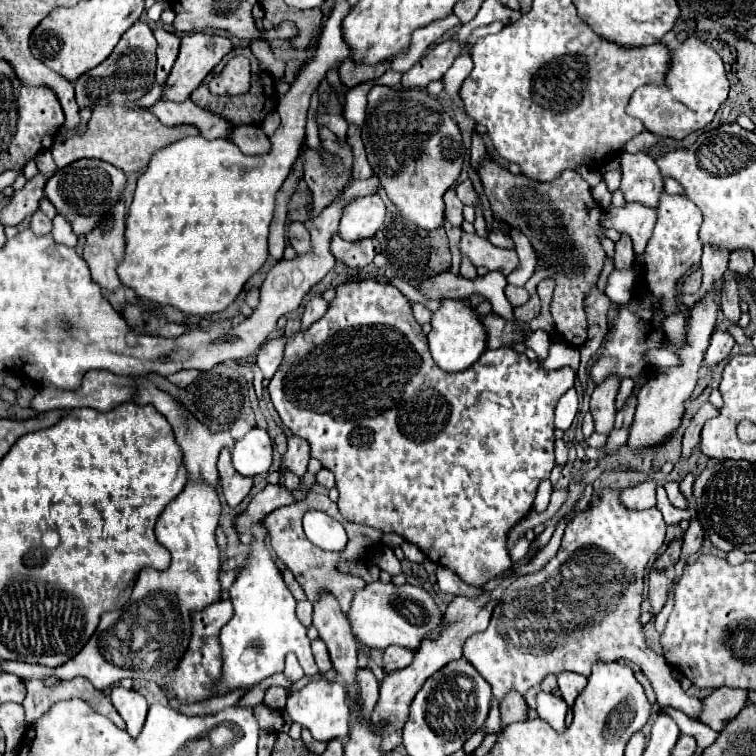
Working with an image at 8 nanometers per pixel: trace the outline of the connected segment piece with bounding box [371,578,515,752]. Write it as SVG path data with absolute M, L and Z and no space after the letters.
M507 578L503 580L495 590L491 592L483 592L479 598L475 600L469 600L469 598L463 598L463 596L457 596L447 612L445 612L445 618L449 622L449 626L441 632L441 636L437 640L425 640L421 644L421 648L415 652L415 658L413 662L403 668L403 670L397 670L393 674L387 674L381 682L381 696L379 696L379 702L371 714L371 722L373 726L383 726L385 734L381 734L381 738L385 738L385 742L381 742L381 750L385 752L391 752L395 748L399 748L403 742L401 742L401 730L403 730L403 724L407 722L407 716L409 716L409 704L413 702L413 696L417 694L417 690L425 684L425 680L435 674L437 670L441 670L445 664L449 664L451 660L459 660L463 656L463 644L465 640L471 636L471 634L477 634L481 630L485 630L489 626L489 620L491 620L491 612L493 608L497 606L501 594L505 592L505 588L513 582L515 578Z

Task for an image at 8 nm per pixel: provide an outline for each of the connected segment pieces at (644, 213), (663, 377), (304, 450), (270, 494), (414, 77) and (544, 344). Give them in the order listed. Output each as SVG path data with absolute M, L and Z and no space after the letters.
M637 202L625 204L621 208L609 206L609 208L603 208L601 226L615 228L619 232L633 236L633 250L635 250L635 258L637 258L639 254L643 254L647 240L651 238L651 232L655 226L655 216L657 214L653 208L641 206Z
M709 292L703 300L705 300L705 308L695 306L693 312L691 312L691 318L687 322L687 328L689 328L687 346L685 348L673 348L667 342L667 346L681 356L683 366L659 368L659 374L653 376L653 382L647 382L637 396L637 410L635 410L633 424L629 428L629 438L627 438L627 446L631 450L647 450L647 448L661 446L663 442L669 442L673 438L675 430L681 426L685 402L689 400L689 396L691 396L691 392L697 384L697 374L699 374L703 354L709 346L709 340L711 340L711 334L713 334L713 328L715 328L715 318L717 318L717 308L719 308L719 296L715 292Z
M289 436L289 446L287 446L287 452L283 454L283 462L279 466L279 474L281 474L279 484L285 482L283 470L303 476L307 472L307 464L309 464L309 442L305 442L299 436Z
M267 484L259 494L253 496L249 506L239 516L235 516L235 520L233 520L233 526L239 534L239 542L249 544L253 540L253 534L251 534L251 522L253 520L261 520L271 510L277 510L277 508L287 506L291 502L295 502L295 500L293 500L291 492L285 486Z
M439 42L437 46L429 48L427 54L411 70L403 74L401 84L405 88L425 88L429 82L443 78L445 70L449 70L457 54L461 54L461 46L457 46L457 42Z
M537 330L537 332L531 332L531 336L527 338L527 342L524 342L525 346L528 348L533 348L537 358L545 360L547 354L549 354L549 346L551 346L551 338L547 332L543 330Z

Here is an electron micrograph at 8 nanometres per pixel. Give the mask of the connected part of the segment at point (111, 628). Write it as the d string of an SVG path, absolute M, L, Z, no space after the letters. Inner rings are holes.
M189 480L181 494L161 512L155 536L171 552L171 566L167 570L143 568L135 580L129 602L117 612L105 612L95 634L89 638L85 648L69 662L49 668L21 662L1 660L1 670L19 678L59 678L73 680L77 676L87 678L97 690L113 686L123 680L131 668L145 670L147 680L161 682L161 678L177 666L191 636L191 612L203 610L205 606L219 600L219 548L215 542L215 528L219 526L221 502L217 490L207 482ZM165 626L169 626L169 642L165 642ZM173 646L173 658L163 660L161 650Z

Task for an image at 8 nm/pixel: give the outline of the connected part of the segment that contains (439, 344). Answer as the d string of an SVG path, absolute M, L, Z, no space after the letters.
M441 298L439 308L431 314L431 326L433 328L427 334L429 348L433 354L433 360L445 372L467 370L485 352L485 326L481 326L481 316L477 314L475 306L471 306L469 298L463 298L463 300Z

